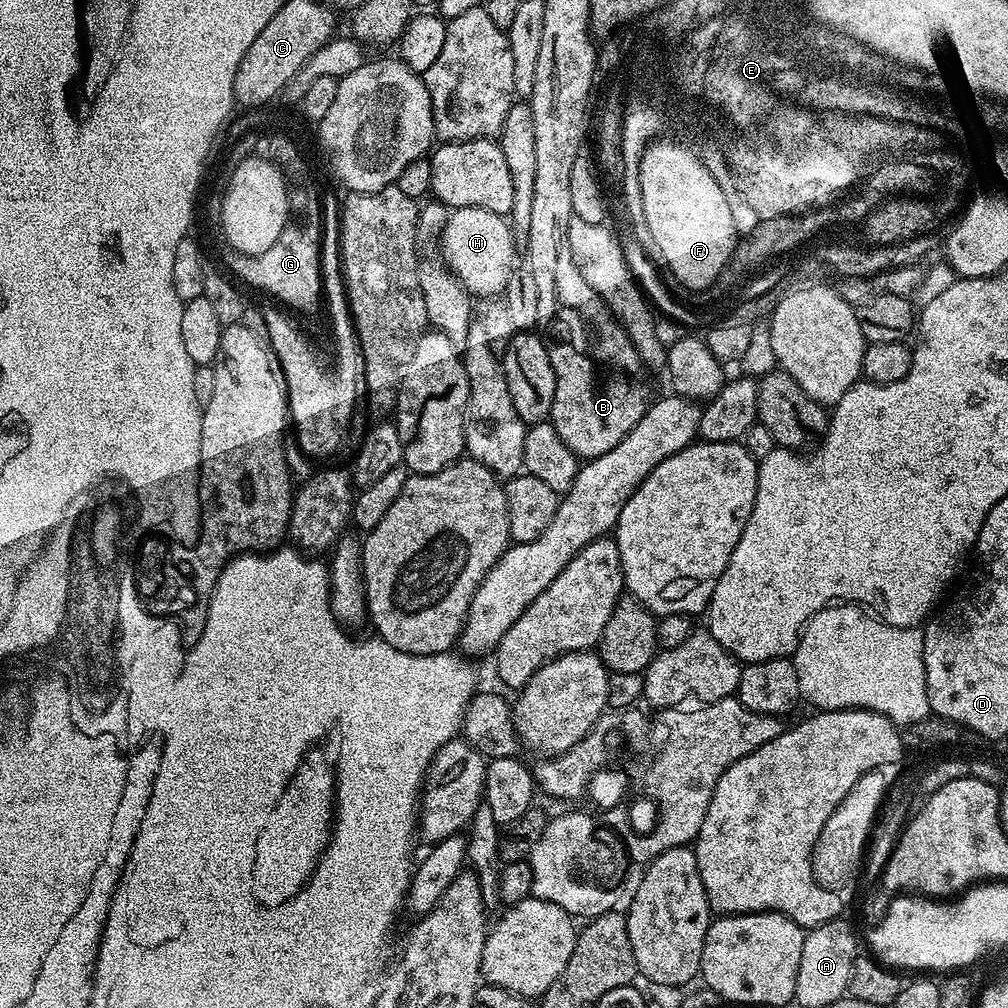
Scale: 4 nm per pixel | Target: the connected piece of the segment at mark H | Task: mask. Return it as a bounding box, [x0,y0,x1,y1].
[442,208,518,297]

